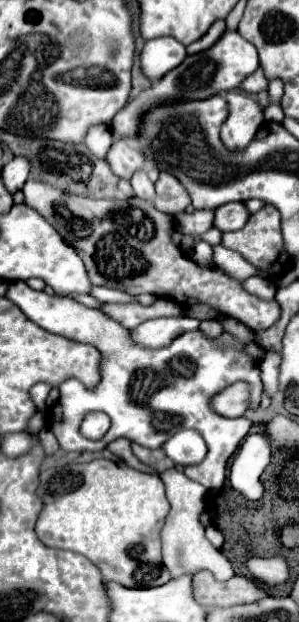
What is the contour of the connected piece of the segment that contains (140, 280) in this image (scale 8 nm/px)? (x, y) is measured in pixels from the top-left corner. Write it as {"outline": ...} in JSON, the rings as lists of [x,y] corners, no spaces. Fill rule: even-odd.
{"outline":[[[28,179],[22,191],[26,205],[34,207],[42,217],[46,217],[46,221],[68,245],[80,247],[80,257],[86,265],[92,285],[120,289],[130,295],[168,295],[182,307],[208,303],[210,307],[220,309],[224,315],[242,321],[252,331],[268,329],[280,319],[278,301],[260,301],[260,297],[244,293],[242,281],[228,277],[222,269],[198,267],[192,259],[188,259],[172,241],[174,219],[166,213],[162,217],[152,203],[140,197],[130,197],[126,201],[80,197],[74,193],[64,193],[62,189],[52,189],[52,185],[44,185],[44,181],[36,179]],[[158,223],[164,225],[160,227],[160,241],[156,235]]]}

